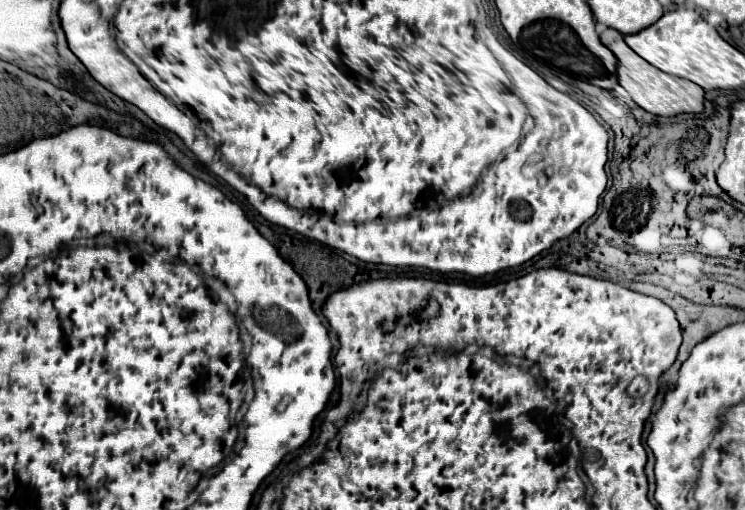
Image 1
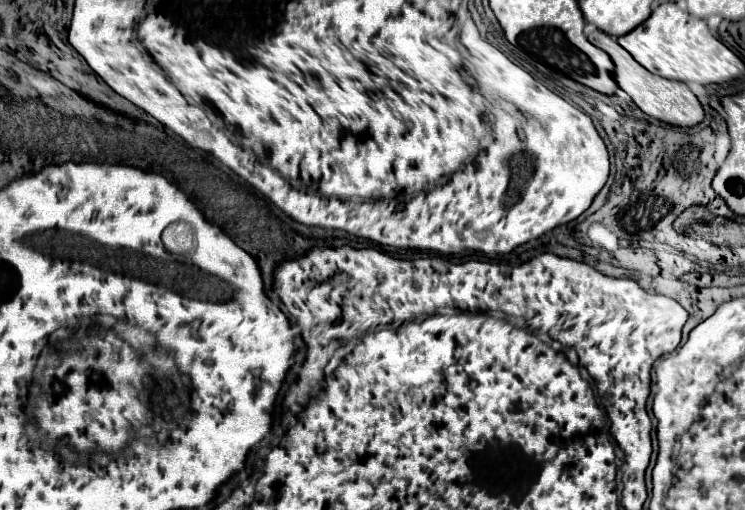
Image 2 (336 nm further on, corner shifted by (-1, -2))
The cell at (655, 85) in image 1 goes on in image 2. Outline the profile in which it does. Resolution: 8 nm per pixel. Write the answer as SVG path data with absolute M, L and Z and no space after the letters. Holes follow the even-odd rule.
M594 30L588 40L602 48L610 58L612 62L616 64L616 72L614 72L614 78L618 82L618 86L634 100L634 104L648 116L660 120L660 122L666 122L666 124L672 124L672 126L682 126L682 128L690 128L690 126L696 126L702 118L704 118L704 110L698 102L698 98L690 92L690 88L682 82L674 82L674 80L668 80L668 78L662 78L662 76L656 76L656 74L650 74L648 70L642 70L642 66L638 66L638 62L634 62L634 58L630 58L630 54L626 54L626 50L622 50L622 46L618 46L614 42L612 36L604 34L602 30Z

